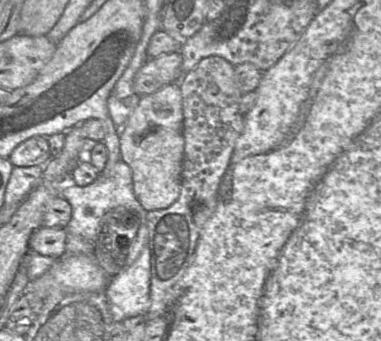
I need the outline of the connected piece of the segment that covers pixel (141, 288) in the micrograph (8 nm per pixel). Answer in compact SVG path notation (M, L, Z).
M147 245L131 266L110 278L105 293L113 321L146 315L150 308L150 253Z

